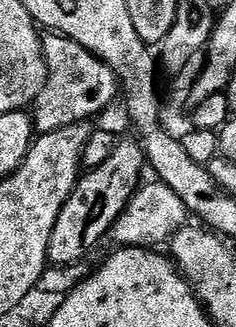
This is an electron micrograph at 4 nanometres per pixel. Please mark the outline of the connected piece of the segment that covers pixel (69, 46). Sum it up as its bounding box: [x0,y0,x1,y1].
[33,33,121,133]

